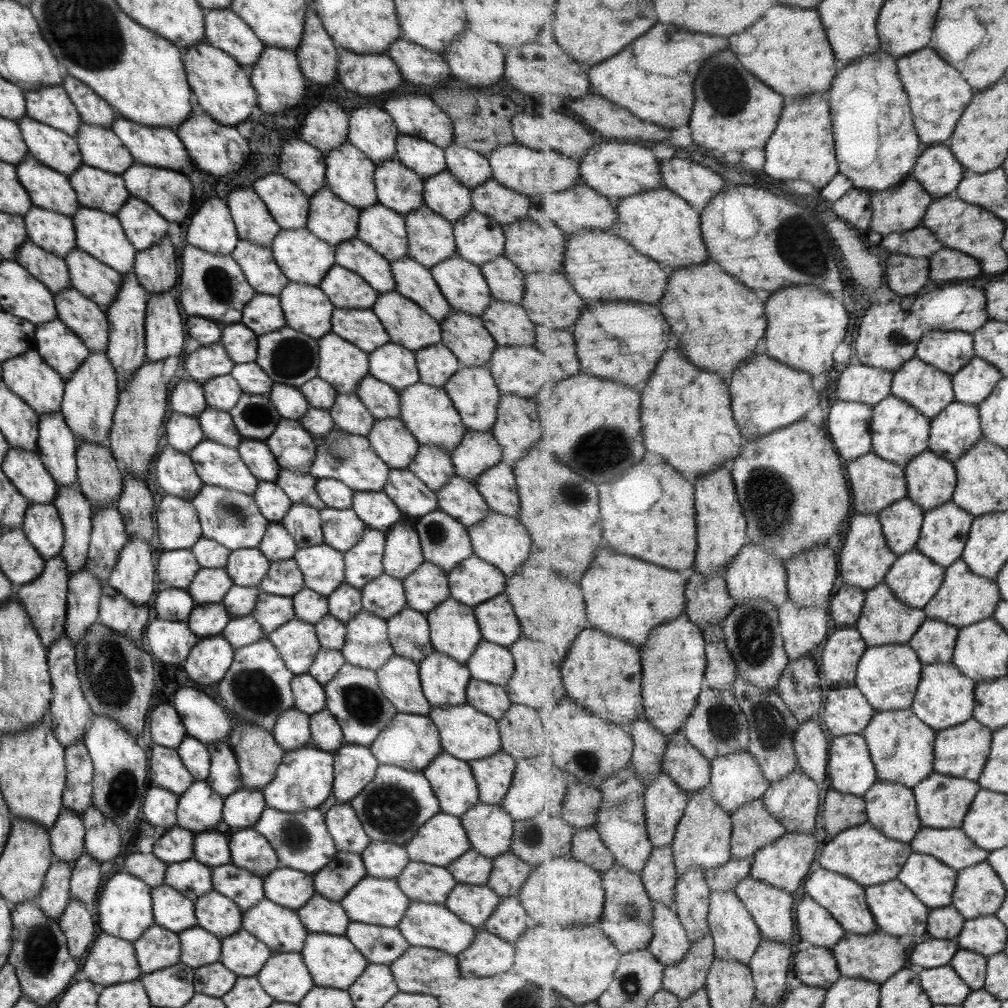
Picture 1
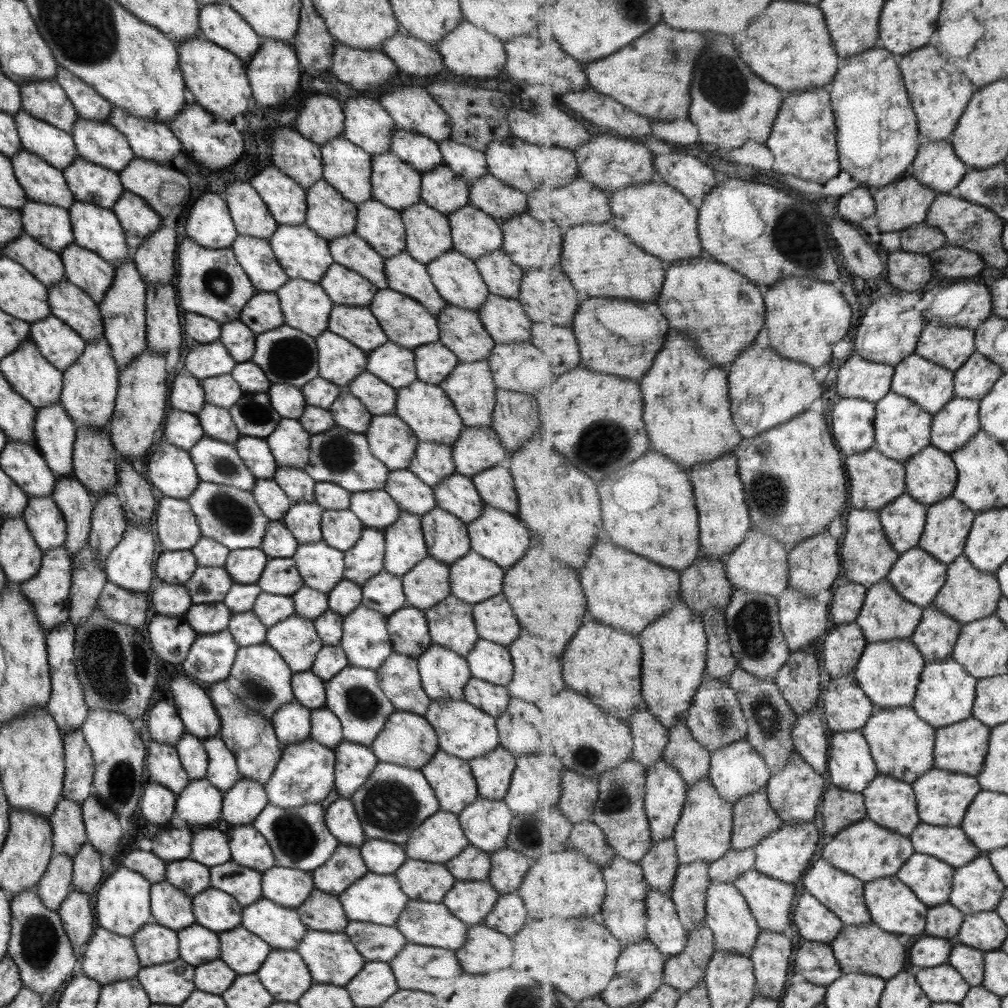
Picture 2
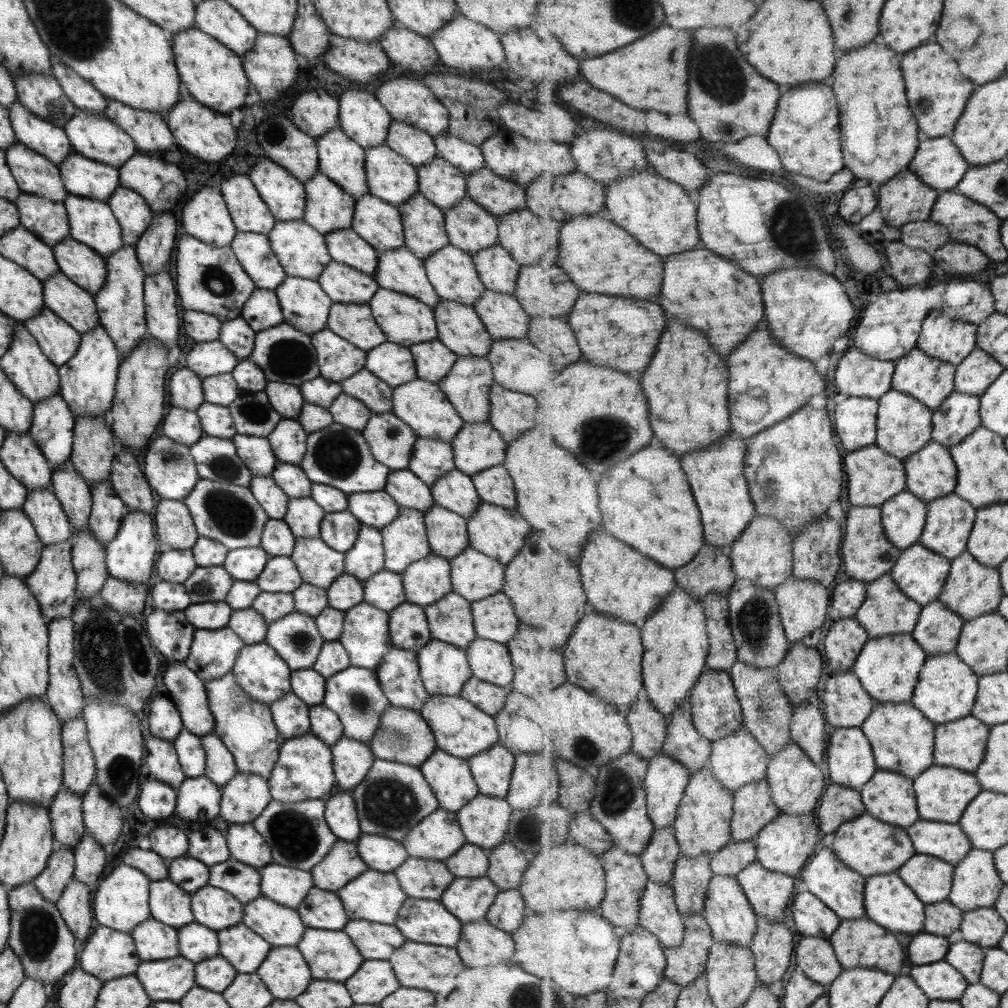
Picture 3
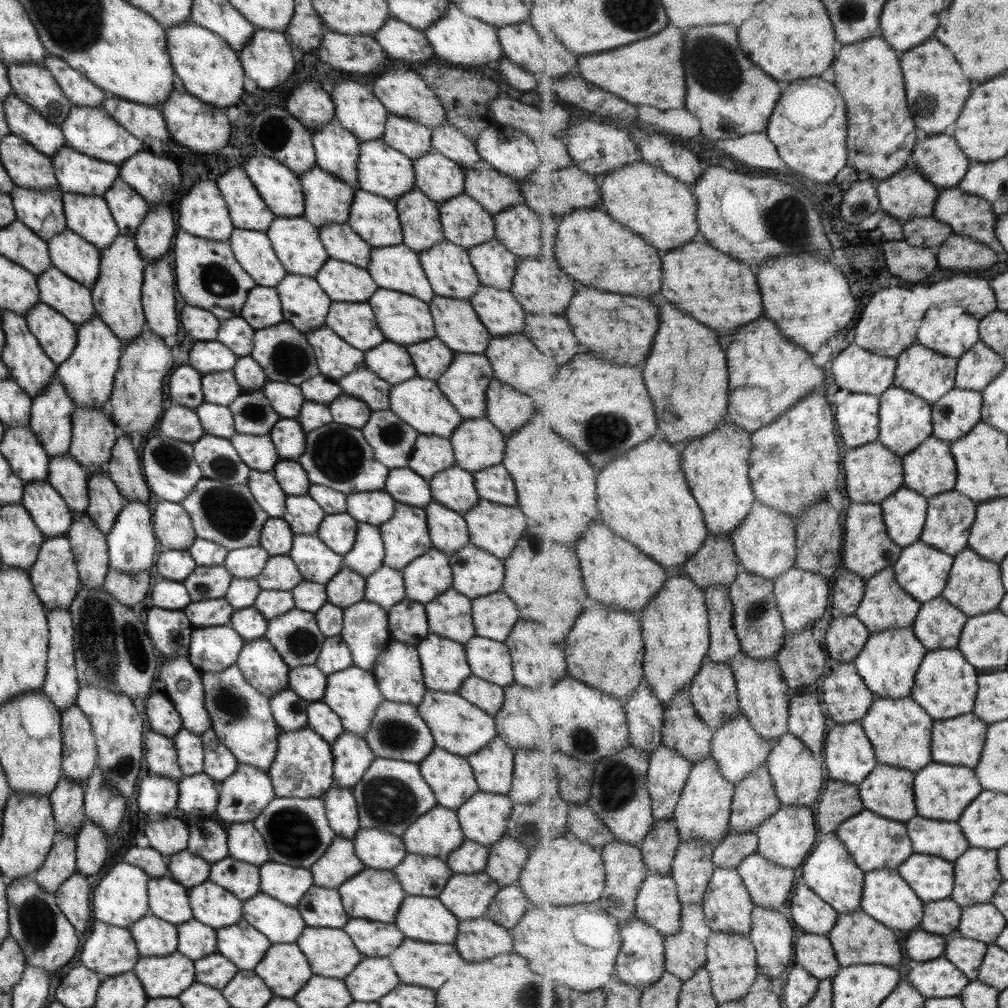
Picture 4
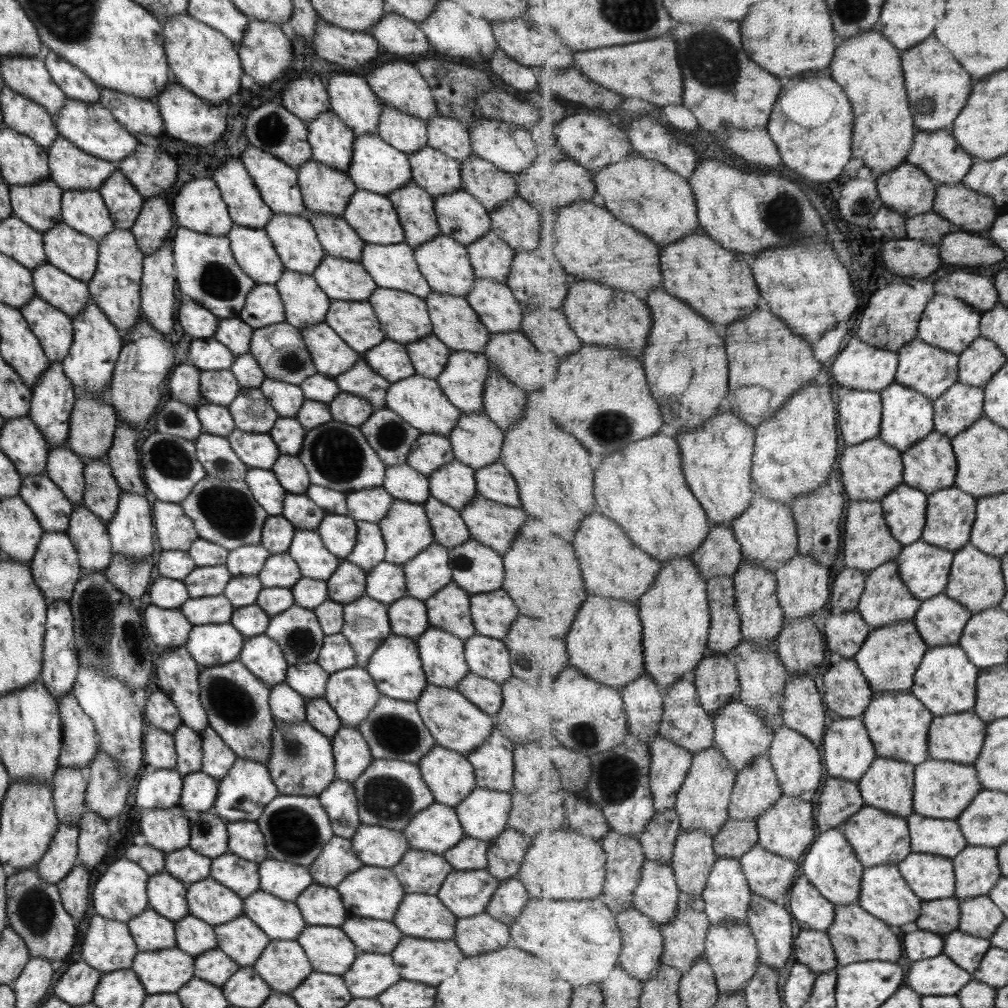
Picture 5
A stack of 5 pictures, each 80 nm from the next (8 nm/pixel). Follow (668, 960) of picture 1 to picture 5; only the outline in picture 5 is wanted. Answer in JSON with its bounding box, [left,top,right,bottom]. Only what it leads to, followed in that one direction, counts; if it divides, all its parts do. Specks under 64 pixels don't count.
[634,860,680,928]

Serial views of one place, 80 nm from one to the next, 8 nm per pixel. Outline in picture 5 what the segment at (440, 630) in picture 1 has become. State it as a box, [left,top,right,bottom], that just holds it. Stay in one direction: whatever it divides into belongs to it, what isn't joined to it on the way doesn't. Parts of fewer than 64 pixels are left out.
[422,582,475,641]

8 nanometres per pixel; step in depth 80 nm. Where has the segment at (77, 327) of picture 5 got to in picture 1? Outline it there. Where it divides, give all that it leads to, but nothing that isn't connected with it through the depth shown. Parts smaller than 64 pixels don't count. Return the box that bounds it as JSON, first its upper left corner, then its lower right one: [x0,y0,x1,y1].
[60,352,118,446]

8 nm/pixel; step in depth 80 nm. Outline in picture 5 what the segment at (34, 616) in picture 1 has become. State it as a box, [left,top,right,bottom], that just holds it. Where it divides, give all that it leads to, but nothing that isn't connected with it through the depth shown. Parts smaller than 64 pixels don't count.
[27,531,81,602]

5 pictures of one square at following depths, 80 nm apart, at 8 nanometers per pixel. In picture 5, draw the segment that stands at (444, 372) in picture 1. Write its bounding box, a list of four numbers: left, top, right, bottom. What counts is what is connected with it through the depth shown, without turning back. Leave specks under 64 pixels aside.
[405,335,451,379]

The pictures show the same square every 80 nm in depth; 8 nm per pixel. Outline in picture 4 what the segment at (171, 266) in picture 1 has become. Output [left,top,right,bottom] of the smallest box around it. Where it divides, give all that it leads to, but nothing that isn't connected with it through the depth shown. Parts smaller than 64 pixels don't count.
[133,204,175,263]

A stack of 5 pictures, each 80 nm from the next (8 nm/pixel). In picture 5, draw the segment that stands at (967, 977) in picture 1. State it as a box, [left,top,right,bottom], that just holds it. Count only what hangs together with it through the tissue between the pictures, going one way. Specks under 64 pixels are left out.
[944,928,992,978]

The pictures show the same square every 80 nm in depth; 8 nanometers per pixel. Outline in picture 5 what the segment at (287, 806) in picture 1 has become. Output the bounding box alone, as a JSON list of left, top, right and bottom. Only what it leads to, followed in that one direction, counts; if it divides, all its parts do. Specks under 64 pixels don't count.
[266,721,334,797]

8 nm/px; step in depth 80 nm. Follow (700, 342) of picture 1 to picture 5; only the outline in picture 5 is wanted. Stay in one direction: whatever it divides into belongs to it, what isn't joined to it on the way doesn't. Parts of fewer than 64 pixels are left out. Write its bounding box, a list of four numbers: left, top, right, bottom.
[660,227,762,326]

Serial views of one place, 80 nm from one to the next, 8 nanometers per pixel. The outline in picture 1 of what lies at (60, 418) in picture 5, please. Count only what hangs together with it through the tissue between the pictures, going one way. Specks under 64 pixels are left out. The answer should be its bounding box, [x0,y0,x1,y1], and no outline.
[35,412,77,486]

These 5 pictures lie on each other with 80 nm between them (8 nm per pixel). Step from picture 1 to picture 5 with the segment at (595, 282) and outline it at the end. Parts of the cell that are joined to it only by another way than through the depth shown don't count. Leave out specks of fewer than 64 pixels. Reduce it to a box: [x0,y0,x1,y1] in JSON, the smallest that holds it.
[538,200,663,298]

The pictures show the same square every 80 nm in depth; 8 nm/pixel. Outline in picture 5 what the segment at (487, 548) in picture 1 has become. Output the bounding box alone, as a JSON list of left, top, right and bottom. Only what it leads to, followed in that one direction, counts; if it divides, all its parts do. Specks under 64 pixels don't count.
[459,494,525,556]

